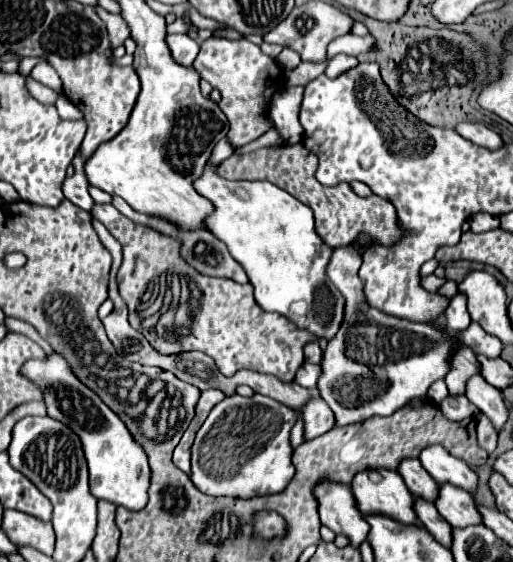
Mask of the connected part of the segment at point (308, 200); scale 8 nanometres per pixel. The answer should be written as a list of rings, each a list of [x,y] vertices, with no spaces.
[[[302,143],[286,145],[280,149],[258,149],[248,155],[232,155],[226,161],[218,165],[218,175],[226,177],[230,181],[270,181],[284,191],[288,191],[292,197],[296,197],[300,203],[312,209],[316,219],[316,233],[328,247],[342,247],[352,245],[358,237],[358,233],[366,231],[374,241],[380,241],[382,245],[392,245],[394,239],[402,235],[398,231],[396,211],[394,205],[386,199],[372,194],[365,199],[352,193],[348,183],[338,183],[332,187],[320,185],[314,177],[318,169],[318,159],[314,153],[310,153]]]

